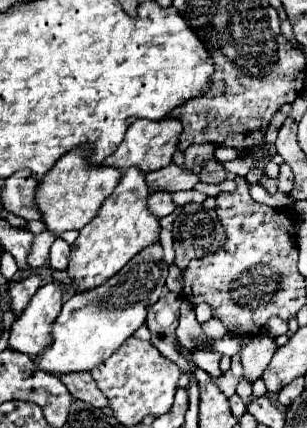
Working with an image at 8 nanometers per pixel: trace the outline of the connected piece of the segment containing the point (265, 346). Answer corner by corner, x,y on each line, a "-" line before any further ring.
257,335
247,347
241,349
241,361
243,361
243,369
245,369
243,377
249,383
257,381
263,375
263,371
269,365
275,351
277,351
277,343
273,337

